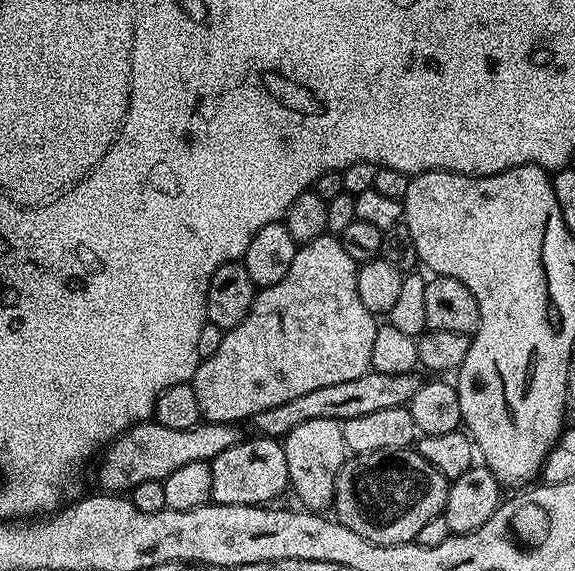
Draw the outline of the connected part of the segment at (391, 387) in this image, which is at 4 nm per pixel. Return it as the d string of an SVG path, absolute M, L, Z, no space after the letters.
M369 370L366 375L360 375L356 379L338 382L337 385L322 386L321 389L302 394L299 398L292 398L290 402L282 403L281 406L260 411L252 416L250 424L263 437L282 438L294 426L301 425L302 422L308 422L313 418L330 418L331 420L343 422L359 415L372 414L377 410L403 408L408 401L414 398L414 394L420 389L421 383L421 377L416 377L416 374L412 372L406 374L382 374L381 372Z

